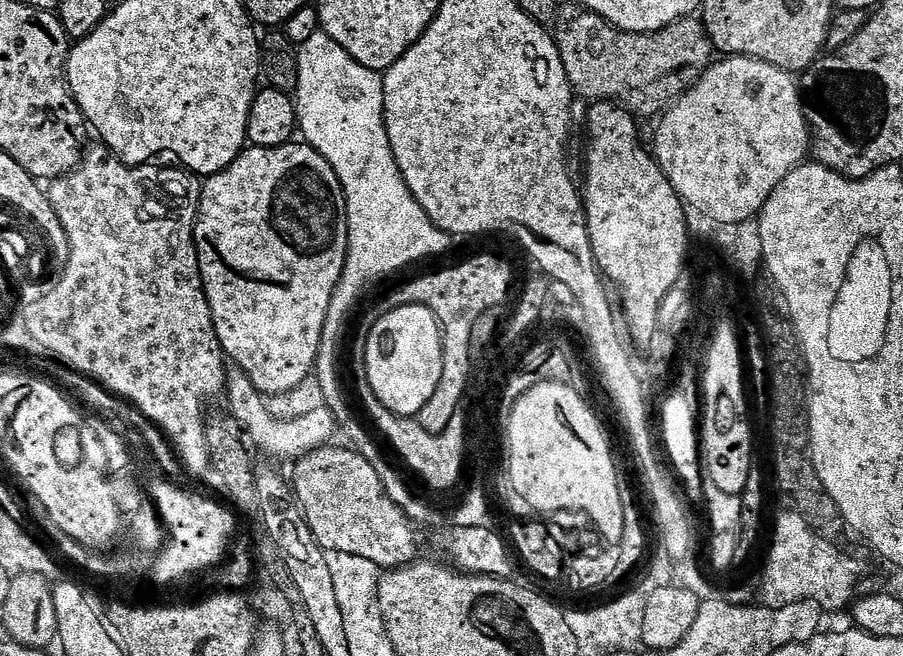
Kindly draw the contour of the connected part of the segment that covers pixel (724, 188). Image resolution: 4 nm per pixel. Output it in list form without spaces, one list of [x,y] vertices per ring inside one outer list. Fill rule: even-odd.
[[[729,55],[727,58],[720,59],[705,68],[703,76],[659,117],[659,120],[661,119],[660,129],[656,132],[654,159],[689,209],[696,212],[700,210],[709,212],[712,216],[719,217],[719,220],[739,220],[741,217],[748,216],[748,213],[753,212],[753,209],[757,209],[760,201],[764,200],[765,193],[777,188],[788,177],[789,172],[807,157],[804,155],[809,155],[810,129],[808,117],[804,114],[801,89],[798,87],[797,81],[796,84],[792,81],[795,80],[793,73],[787,72],[784,68],[774,66],[770,62],[756,60],[753,56]]]

